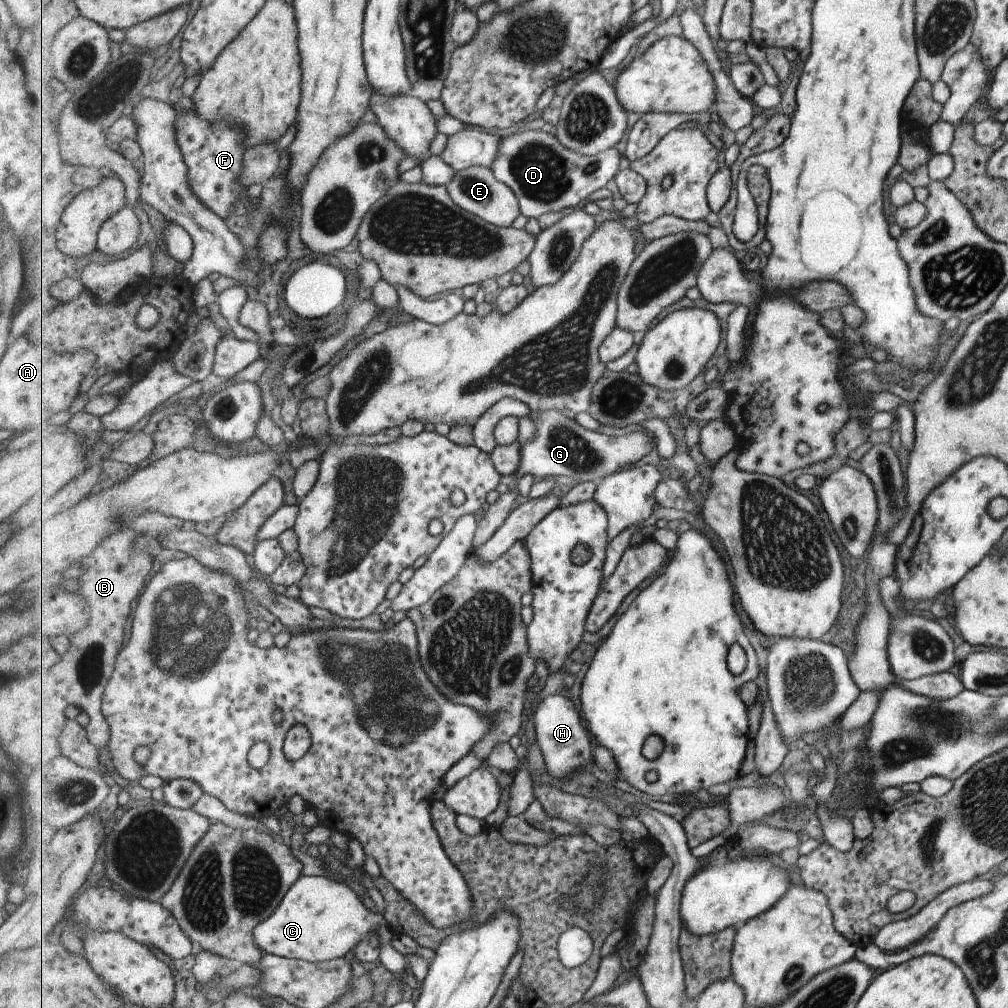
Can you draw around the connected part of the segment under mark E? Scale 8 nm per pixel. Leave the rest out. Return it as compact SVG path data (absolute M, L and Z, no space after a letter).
M471 167L458 171L455 178L446 187L456 203L488 223L494 224L494 226L513 226L517 216L522 214L517 195L512 192L505 182L500 181L495 176L491 167Z

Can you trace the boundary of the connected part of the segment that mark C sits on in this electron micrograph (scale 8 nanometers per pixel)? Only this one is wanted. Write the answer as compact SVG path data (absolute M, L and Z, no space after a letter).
M302 876L286 894L279 908L255 927L254 935L265 953L312 963L329 962L349 954L365 936L375 932L380 943L380 962L391 973L403 974L407 968L404 954L391 944L394 932L386 916L373 912L344 882L327 876Z

